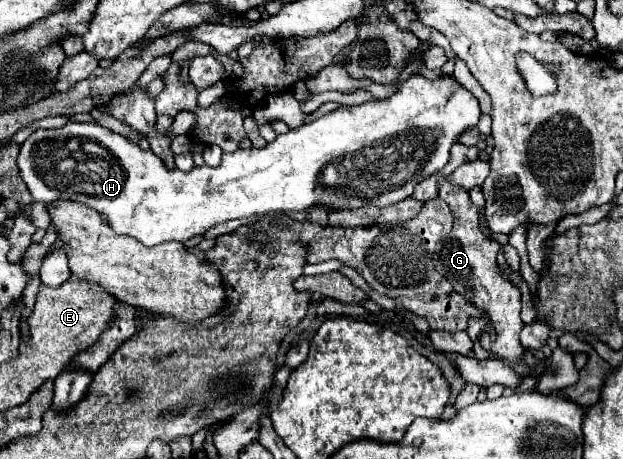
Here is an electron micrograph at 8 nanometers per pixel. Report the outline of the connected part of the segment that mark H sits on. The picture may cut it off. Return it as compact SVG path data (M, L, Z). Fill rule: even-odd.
M414 73L388 99L366 101L352 107L338 107L336 111L330 111L316 121L278 135L264 149L252 147L224 153L222 163L216 169L202 165L194 167L188 173L182 173L180 169L168 171L152 151L142 151L126 137L98 123L72 121L68 121L62 129L34 131L20 145L18 167L34 201L42 201L46 207L58 199L80 201L102 213L116 233L132 235L144 245L154 247L166 241L184 243L194 235L204 235L206 229L218 223L238 217L264 215L268 211L290 213L306 211L316 205L324 205L334 211L360 209L366 205L394 205L410 197L420 181L434 175L448 163L452 143L456 143L464 131L476 127L480 115L482 113L478 107L478 99L452 75L442 75L440 79L430 81L420 73ZM328 165L334 165L338 173L342 171L340 187L330 187L324 181L324 169Z

